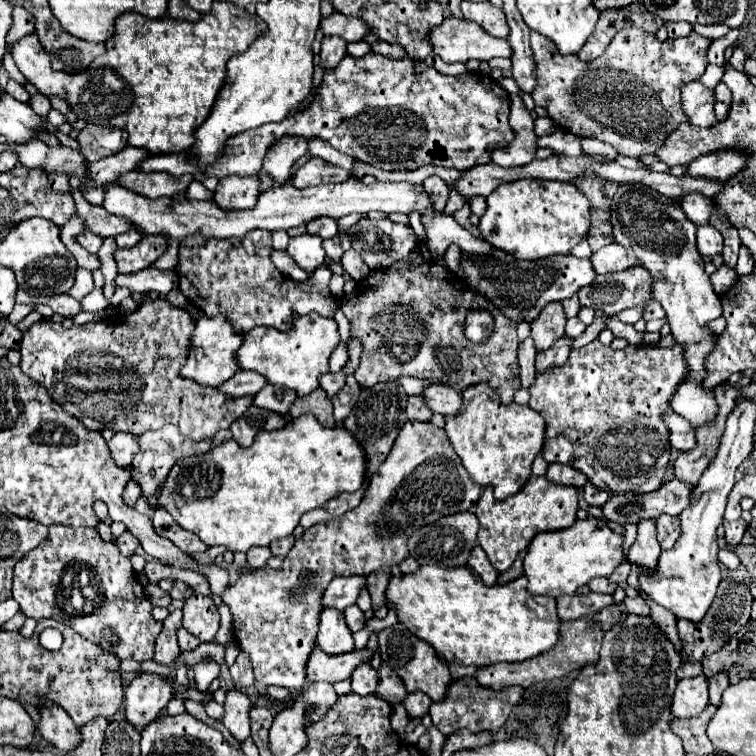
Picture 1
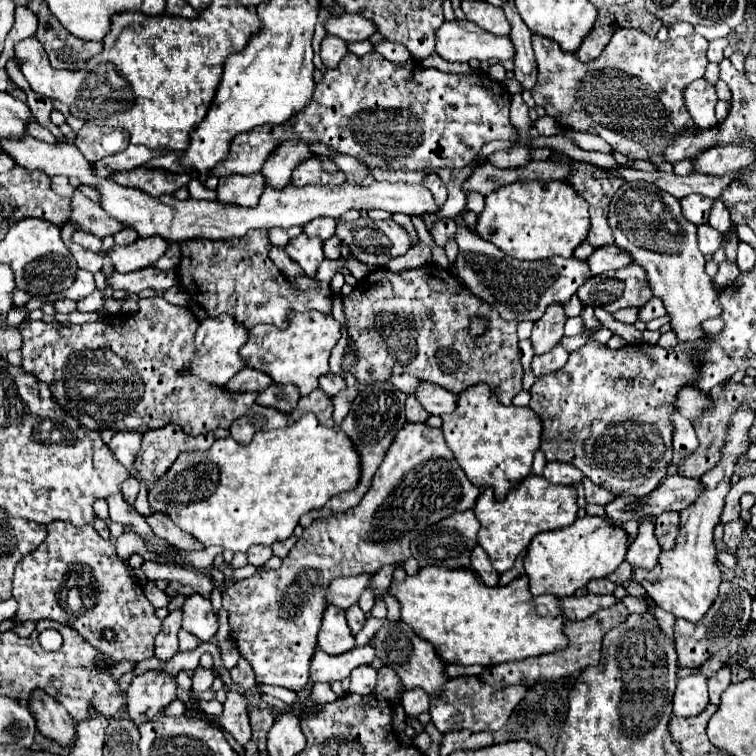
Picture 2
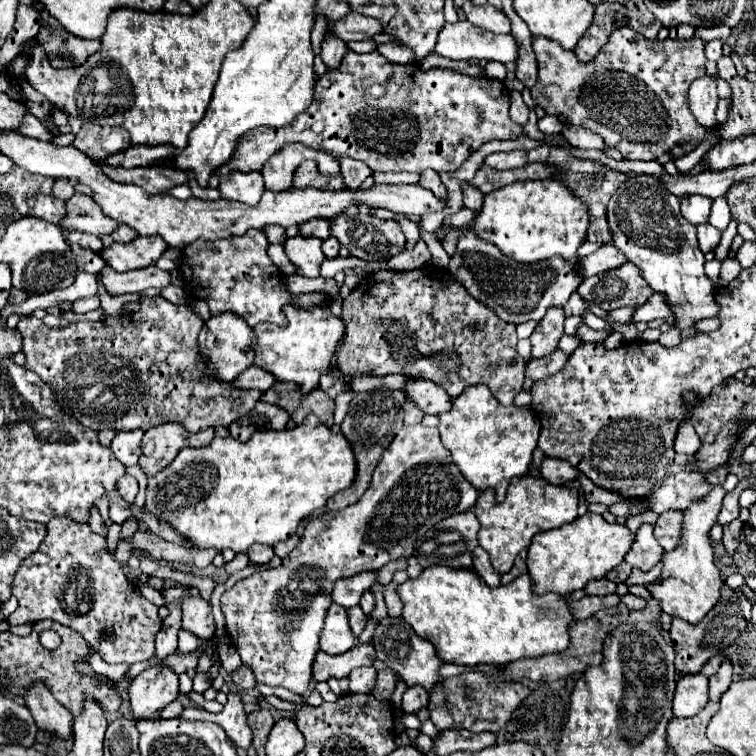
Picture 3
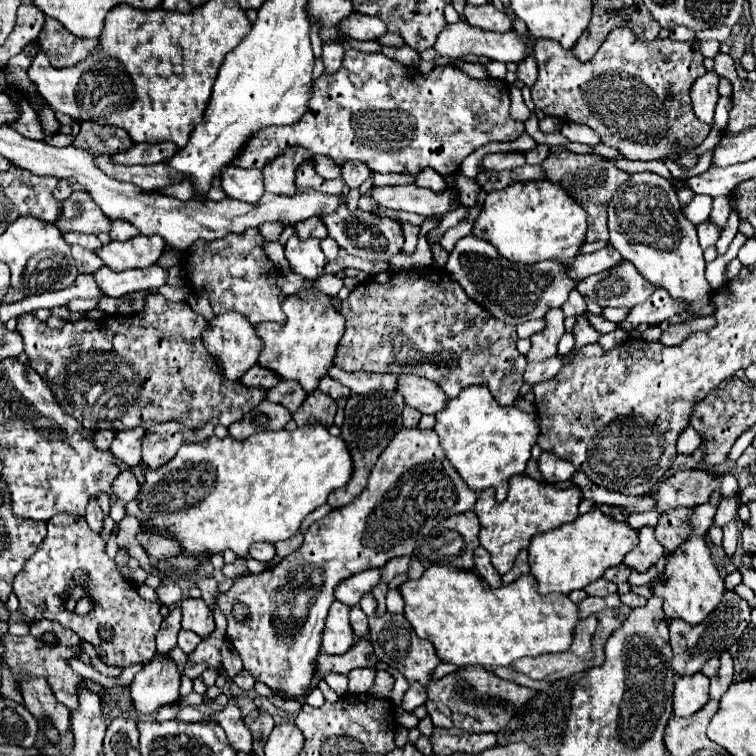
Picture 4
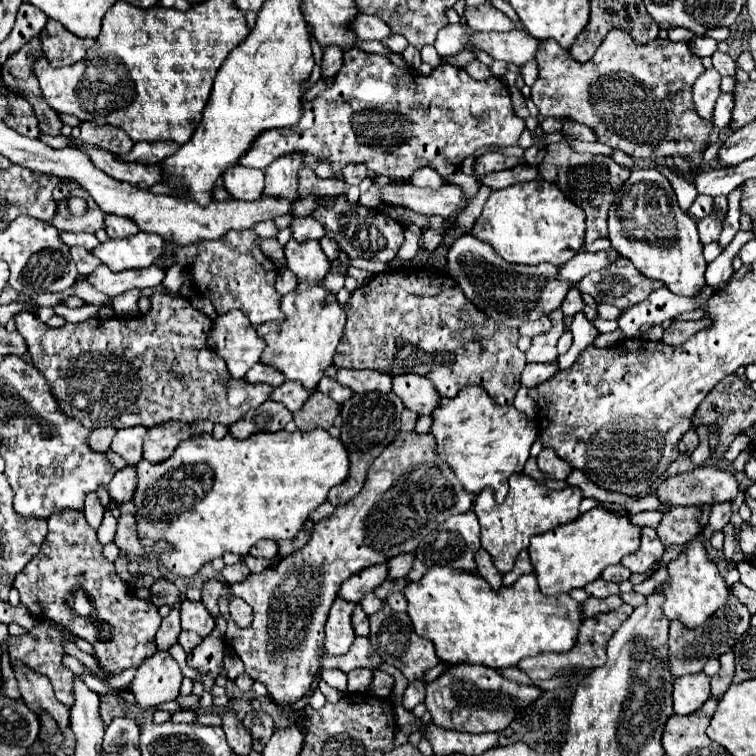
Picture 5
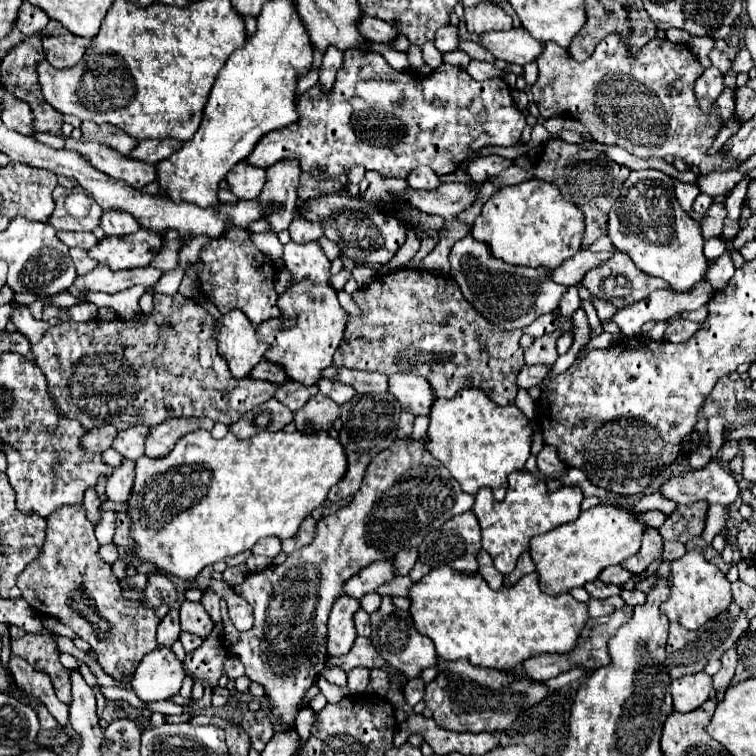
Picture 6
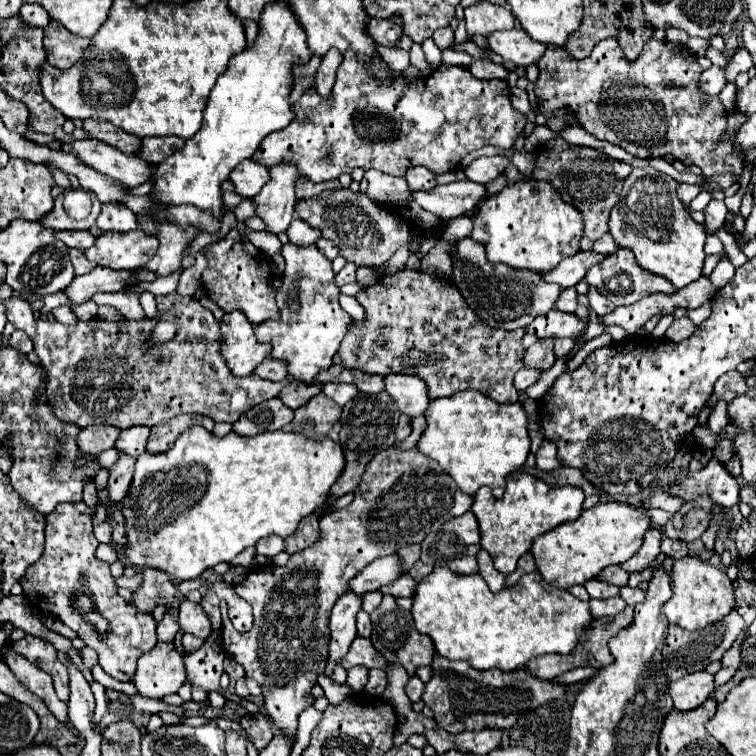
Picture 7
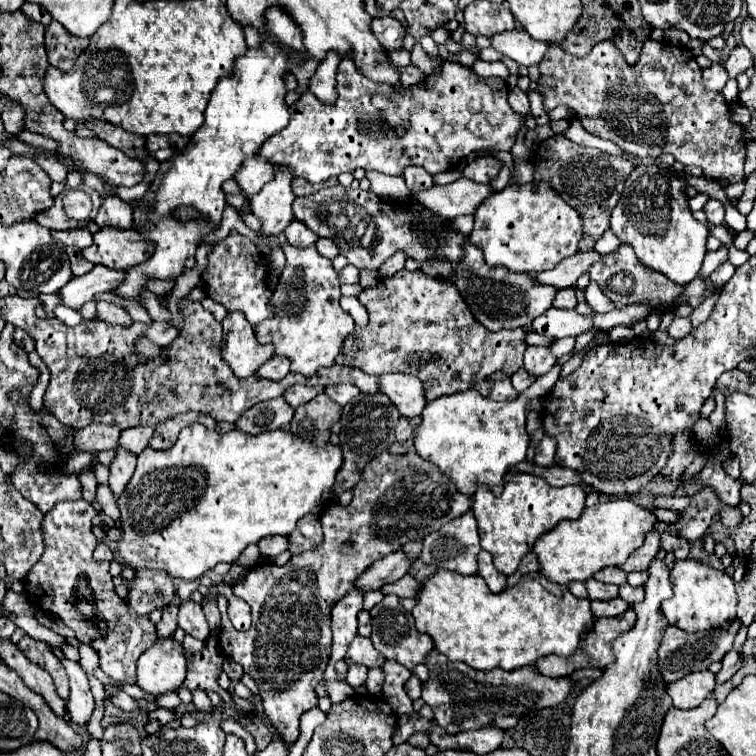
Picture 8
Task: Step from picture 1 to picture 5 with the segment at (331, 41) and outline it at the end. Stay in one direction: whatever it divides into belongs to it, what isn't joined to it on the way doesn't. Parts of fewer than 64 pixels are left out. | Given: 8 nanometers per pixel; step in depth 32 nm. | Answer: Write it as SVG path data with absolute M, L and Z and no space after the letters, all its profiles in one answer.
M326 46L324 48L324 58L322 58L322 76L326 80L332 80L332 76L340 70L342 66L342 48L340 46Z

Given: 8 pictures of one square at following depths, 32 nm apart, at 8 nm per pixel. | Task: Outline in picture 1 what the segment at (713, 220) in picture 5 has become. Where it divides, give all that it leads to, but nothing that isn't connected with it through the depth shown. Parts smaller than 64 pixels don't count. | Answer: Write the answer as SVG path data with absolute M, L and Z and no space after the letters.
M700 226L696 234L696 246L700 254L710 256L710 258L716 254L722 254L722 248L724 248L722 234L712 226Z

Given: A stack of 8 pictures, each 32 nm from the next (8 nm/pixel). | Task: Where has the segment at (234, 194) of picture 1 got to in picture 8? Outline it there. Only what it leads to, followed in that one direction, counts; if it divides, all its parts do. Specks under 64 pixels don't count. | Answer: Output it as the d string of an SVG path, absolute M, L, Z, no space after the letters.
M252 156L250 160L244 160L238 168L238 172L234 174L234 180L238 182L238 186L242 188L244 196L254 196L262 190L262 186L266 182L270 182L274 178L274 166L266 164L264 160L258 160L258 156Z

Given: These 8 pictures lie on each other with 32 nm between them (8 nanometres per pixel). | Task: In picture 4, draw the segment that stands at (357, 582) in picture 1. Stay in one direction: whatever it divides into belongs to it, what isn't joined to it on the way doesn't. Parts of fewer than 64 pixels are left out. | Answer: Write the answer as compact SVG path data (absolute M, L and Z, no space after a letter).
M372 568L370 572L360 572L338 582L338 588L334 588L334 598L346 606L356 606L360 598L380 582L380 574L380 568Z

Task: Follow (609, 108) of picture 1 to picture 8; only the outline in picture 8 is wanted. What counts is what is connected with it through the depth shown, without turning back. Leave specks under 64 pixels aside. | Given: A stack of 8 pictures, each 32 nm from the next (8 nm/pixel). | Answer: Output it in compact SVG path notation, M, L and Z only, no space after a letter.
M612 40L596 44L584 58L570 56L560 46L550 44L540 62L536 92L542 94L546 112L554 110L556 106L568 106L590 134L618 144L632 156L658 158L660 154L672 154L686 166L700 166L706 178L728 178L730 182L744 180L742 168L746 154L742 152L742 144L738 144L738 132L742 126L730 124L730 110L722 94L706 92L702 88L702 68L696 64L696 58L688 48L680 48L668 40L646 40L636 64L628 64Z

